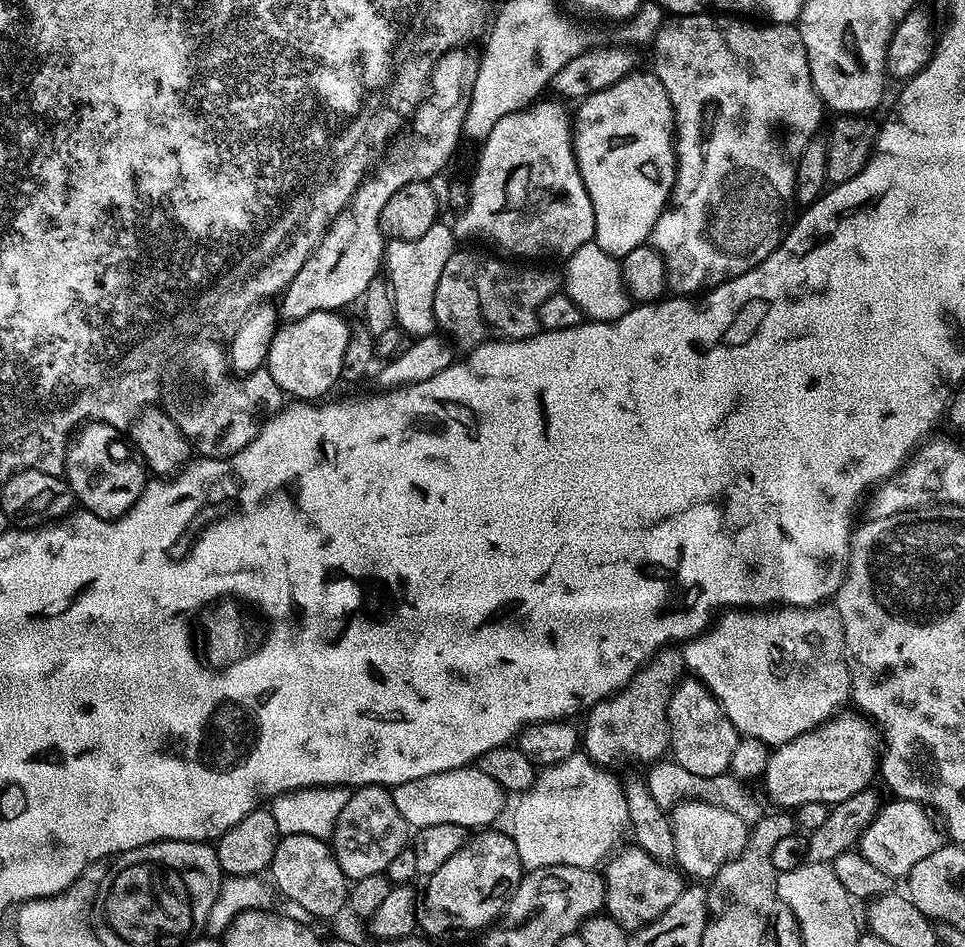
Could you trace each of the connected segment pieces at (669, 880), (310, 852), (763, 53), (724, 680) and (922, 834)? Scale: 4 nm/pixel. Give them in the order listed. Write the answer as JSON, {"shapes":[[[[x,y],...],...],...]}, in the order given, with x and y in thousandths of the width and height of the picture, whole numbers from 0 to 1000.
{"shapes":[[[[658,893],[646,895],[644,894],[624,917],[626,959],[629,966],[634,967],[636,974],[640,974],[646,980],[668,980],[690,961],[694,961],[698,952],[703,952],[703,948],[709,943],[711,929],[695,911],[680,908],[669,898]]],[[[321,881],[291,883],[284,898],[280,926],[286,938],[298,950],[304,950],[315,963],[323,967],[348,967],[358,962],[363,930],[354,923],[348,903],[340,887],[331,887]]],[[[759,15],[701,17],[689,20],[685,25],[674,54],[676,54],[676,63],[680,67],[678,69],[680,81],[686,87],[686,91],[690,91],[690,99],[694,99],[701,153],[701,195],[696,197],[692,219],[682,230],[680,238],[676,240],[674,258],[688,272],[688,280],[692,286],[691,307],[702,313],[717,313],[743,304],[754,296],[781,285],[808,259],[818,240],[819,229],[822,227],[825,172],[829,169],[837,151],[847,147],[849,139],[846,138],[854,127],[856,114],[839,82],[839,65],[835,57],[835,49],[831,44],[829,31],[820,25],[780,23],[778,20],[764,19]]],[[[865,640],[750,644],[733,666],[712,677],[707,687],[710,706],[741,733],[764,774],[797,788],[813,786],[854,765],[876,747],[881,735],[883,717],[879,715],[879,694],[875,691],[875,662]]],[[[927,843],[921,846],[921,849],[919,846],[908,859],[902,872],[891,884],[889,898],[919,925],[937,927],[950,910],[955,910],[955,906],[968,902],[968,898],[976,894],[976,886],[974,887],[974,879],[970,875],[969,868],[962,863],[964,857],[959,850]]]]}

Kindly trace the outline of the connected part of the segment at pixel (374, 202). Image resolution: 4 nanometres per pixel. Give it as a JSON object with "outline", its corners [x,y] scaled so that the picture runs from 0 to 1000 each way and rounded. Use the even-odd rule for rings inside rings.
{"outline":[[[481,49],[467,51],[454,61],[439,107],[425,124],[427,136],[416,138],[403,151],[388,181],[378,186],[364,213],[345,230],[332,259],[317,277],[313,277],[313,285],[305,289],[294,305],[288,317],[288,329],[295,339],[312,338],[317,332],[326,329],[348,329],[368,317],[369,321],[383,298],[395,290],[400,261],[400,250],[394,242],[396,218],[400,218],[417,196],[434,190],[444,192],[457,185],[464,168],[473,161],[473,151],[479,148],[481,126],[497,69],[494,56],[483,52]]]}

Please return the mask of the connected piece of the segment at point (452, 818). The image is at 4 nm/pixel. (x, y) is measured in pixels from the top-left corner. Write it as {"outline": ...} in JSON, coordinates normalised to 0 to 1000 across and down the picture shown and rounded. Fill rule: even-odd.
{"outline":[[[496,809],[472,811],[433,822],[429,826],[417,826],[409,829],[405,837],[408,851],[412,851],[412,860],[417,860],[427,876],[454,872],[457,868],[470,868],[470,872],[486,876],[502,876],[513,871],[510,869],[517,864],[524,844],[522,833],[512,826],[512,822],[508,822],[508,817],[499,817]]]}

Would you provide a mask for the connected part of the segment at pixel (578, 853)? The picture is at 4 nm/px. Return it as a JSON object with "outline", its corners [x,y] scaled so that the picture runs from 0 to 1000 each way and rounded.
{"outline":[[[599,792],[582,805],[567,808],[556,818],[551,831],[536,844],[539,846],[531,857],[528,873],[533,893],[537,893],[537,906],[544,918],[566,914],[618,917],[644,890],[642,882],[646,879],[648,882],[652,873],[647,831],[641,823],[637,824],[630,815],[633,814],[629,810],[616,806],[608,796]]]}

